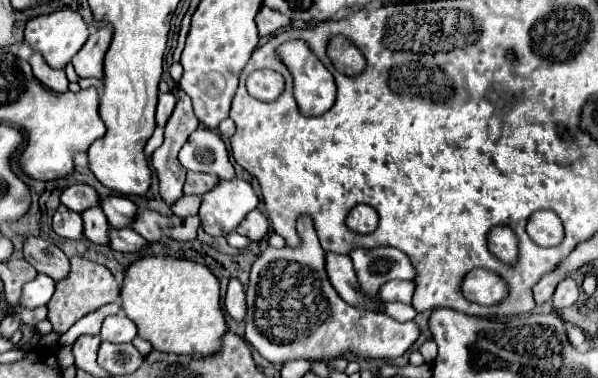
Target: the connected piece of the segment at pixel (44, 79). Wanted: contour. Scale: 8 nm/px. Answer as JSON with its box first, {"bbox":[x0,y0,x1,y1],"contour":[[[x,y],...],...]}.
{"bbox":[28,53,68,93],"contour":[[[32,53],[32,57],[28,59],[30,65],[32,65],[32,73],[34,77],[48,89],[56,91],[56,93],[64,93],[68,91],[68,79],[66,79],[66,73],[64,69],[52,69],[44,63],[42,55],[40,53]]]}

